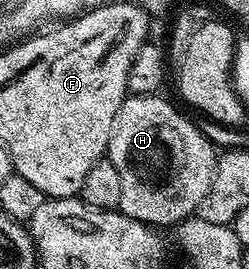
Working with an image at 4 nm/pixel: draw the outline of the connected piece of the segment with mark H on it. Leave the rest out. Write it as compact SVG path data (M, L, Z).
M129 94L125 98L110 129L106 157L114 169L118 169L118 177L122 181L122 197L118 208L120 214L165 229L199 212L202 197L206 197L206 189L210 189L210 181L214 177L218 151L174 104L160 98L159 94Z

